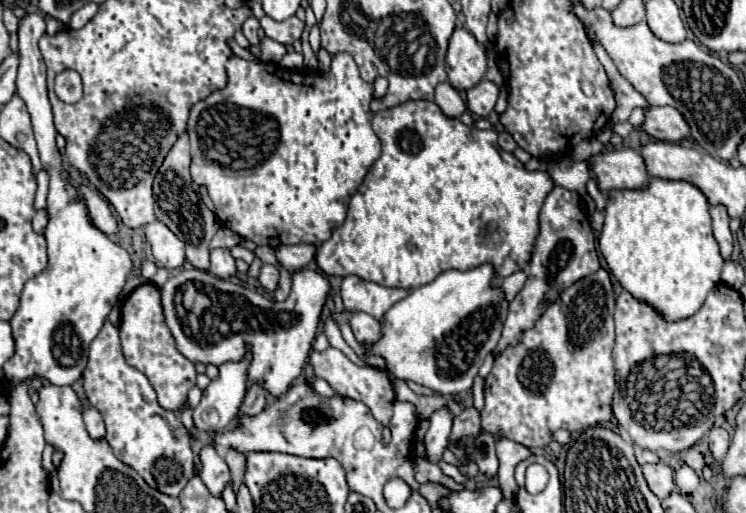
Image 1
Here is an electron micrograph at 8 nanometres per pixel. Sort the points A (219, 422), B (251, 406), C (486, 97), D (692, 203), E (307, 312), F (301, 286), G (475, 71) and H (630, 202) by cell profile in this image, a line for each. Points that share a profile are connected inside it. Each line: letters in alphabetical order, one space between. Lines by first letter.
A
B
C
D H
E F
G

